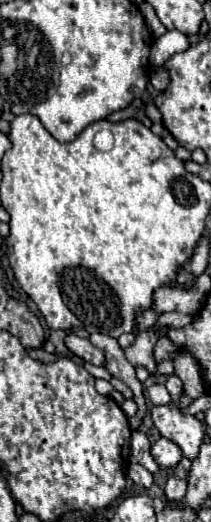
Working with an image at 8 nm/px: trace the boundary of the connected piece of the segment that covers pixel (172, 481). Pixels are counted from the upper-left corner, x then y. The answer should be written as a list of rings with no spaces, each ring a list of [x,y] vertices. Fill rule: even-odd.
[[[168,478],[166,486],[164,486],[164,496],[166,500],[172,500],[172,502],[180,502],[186,494],[186,480],[180,480],[180,478]]]

